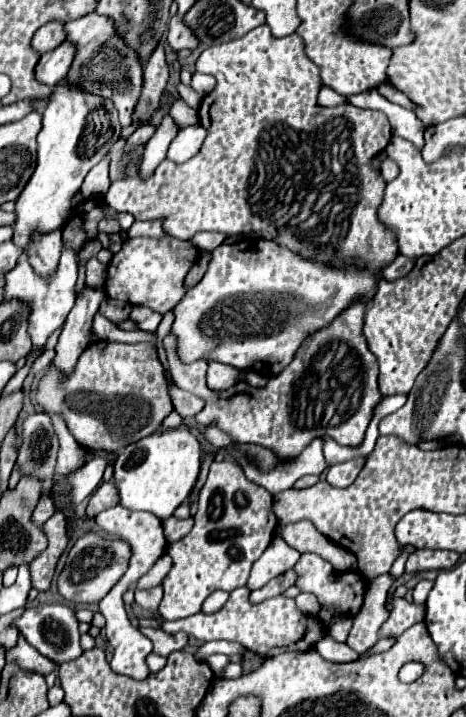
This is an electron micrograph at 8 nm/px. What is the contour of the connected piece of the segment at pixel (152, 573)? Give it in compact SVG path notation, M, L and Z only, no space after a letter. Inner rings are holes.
M165 553L161 555L161 559L157 559L157 563L137 581L137 587L139 589L149 589L149 587L155 587L155 585L161 585L161 581L165 579L165 575L169 573L171 569L171 557Z

